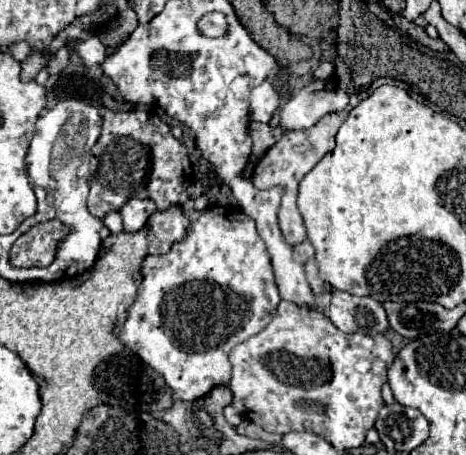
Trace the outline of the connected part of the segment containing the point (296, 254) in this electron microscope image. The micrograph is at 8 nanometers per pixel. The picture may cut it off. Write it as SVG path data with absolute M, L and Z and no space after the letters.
M303 240L301 244L293 246L293 258L299 264L305 264L309 258L313 258L313 246L311 246L311 242L309 240Z

